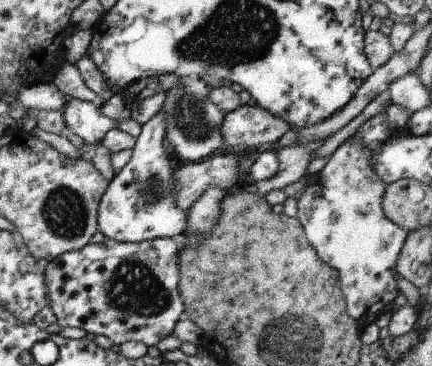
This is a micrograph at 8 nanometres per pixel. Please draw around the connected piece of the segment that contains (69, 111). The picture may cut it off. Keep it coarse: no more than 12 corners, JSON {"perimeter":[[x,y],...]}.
{"perimeter":[[66,95],[66,126],[97,146],[119,121],[98,103]]}

